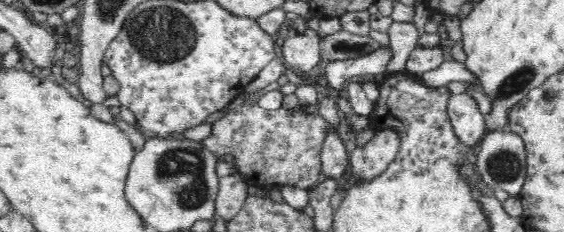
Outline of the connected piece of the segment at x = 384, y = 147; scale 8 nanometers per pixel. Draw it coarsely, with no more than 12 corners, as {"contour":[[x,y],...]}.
{"contour":[[375,129],[365,148],[350,150],[351,184],[379,177],[395,160],[400,137]]}

